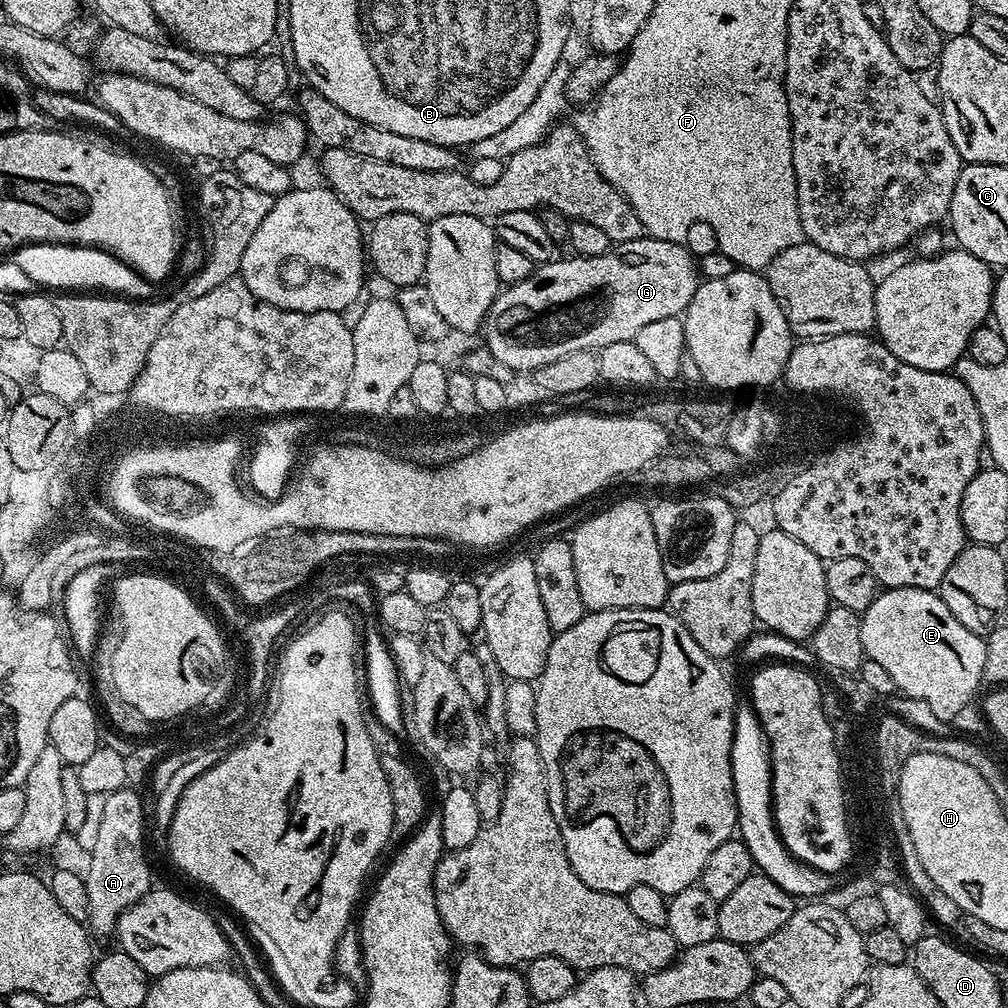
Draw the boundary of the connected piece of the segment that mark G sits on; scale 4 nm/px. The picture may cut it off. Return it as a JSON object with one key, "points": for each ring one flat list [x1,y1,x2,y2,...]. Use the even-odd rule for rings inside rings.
{"points":[[645,234,639,240,616,244,598,258,575,254,569,257,569,260,553,258,547,264,533,267,528,278,507,285,490,306,482,325,483,347,488,348,490,354,494,354,502,366,511,368,513,373,531,374,546,366,546,362,555,362,574,350,599,350,610,346,610,342,635,341,638,330,649,322,683,314,696,293,698,264,683,244,655,240]]}

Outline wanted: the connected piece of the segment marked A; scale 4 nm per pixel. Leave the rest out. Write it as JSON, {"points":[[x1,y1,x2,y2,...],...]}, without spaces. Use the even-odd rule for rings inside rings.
{"points":[[125,786,104,798,98,839,90,850,92,861,88,864,88,872,83,873,86,894,90,894,87,923,93,933,111,933,120,921,120,915,154,887,152,868,144,853,144,804,136,792,139,791,135,787]]}

